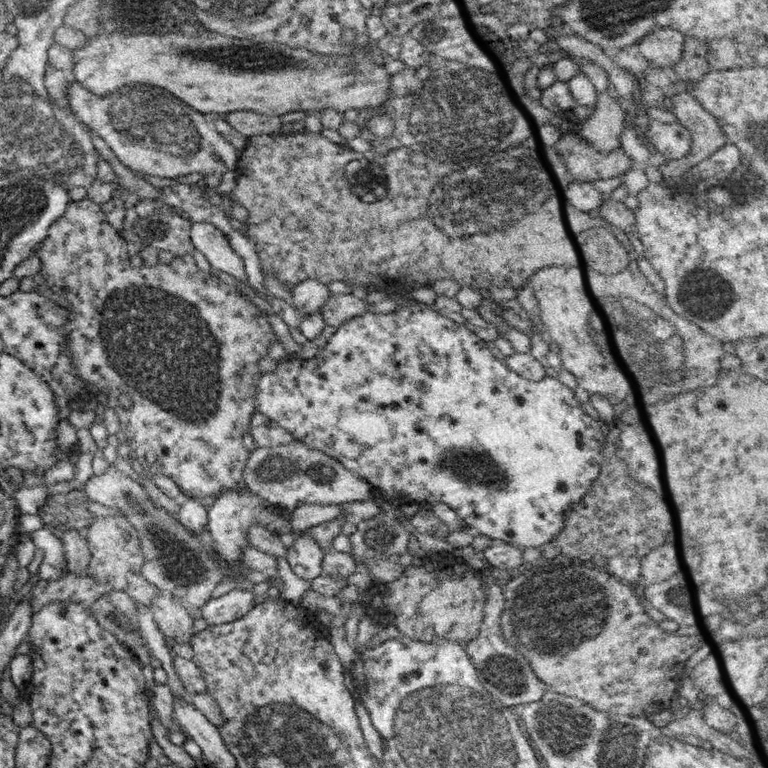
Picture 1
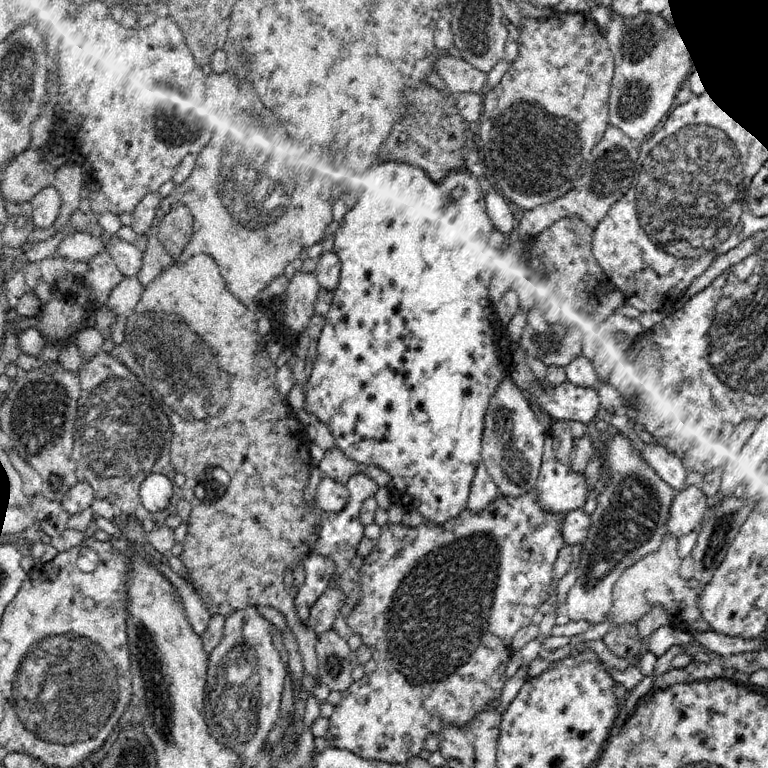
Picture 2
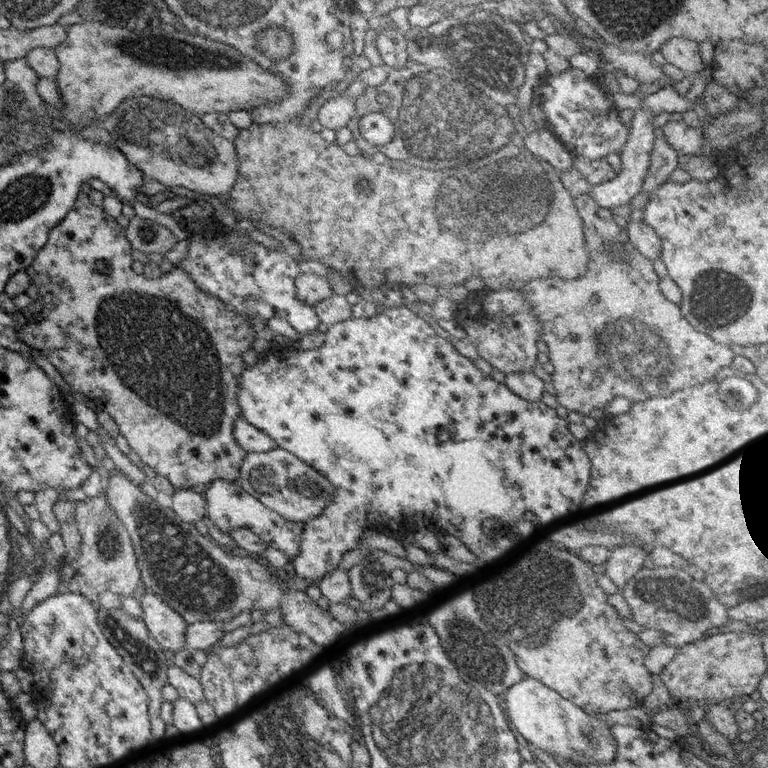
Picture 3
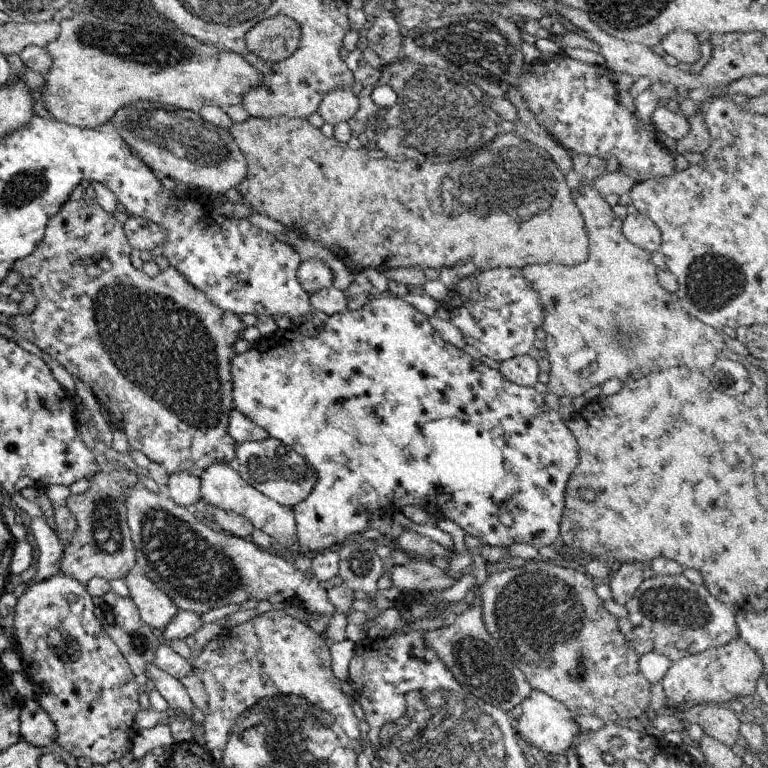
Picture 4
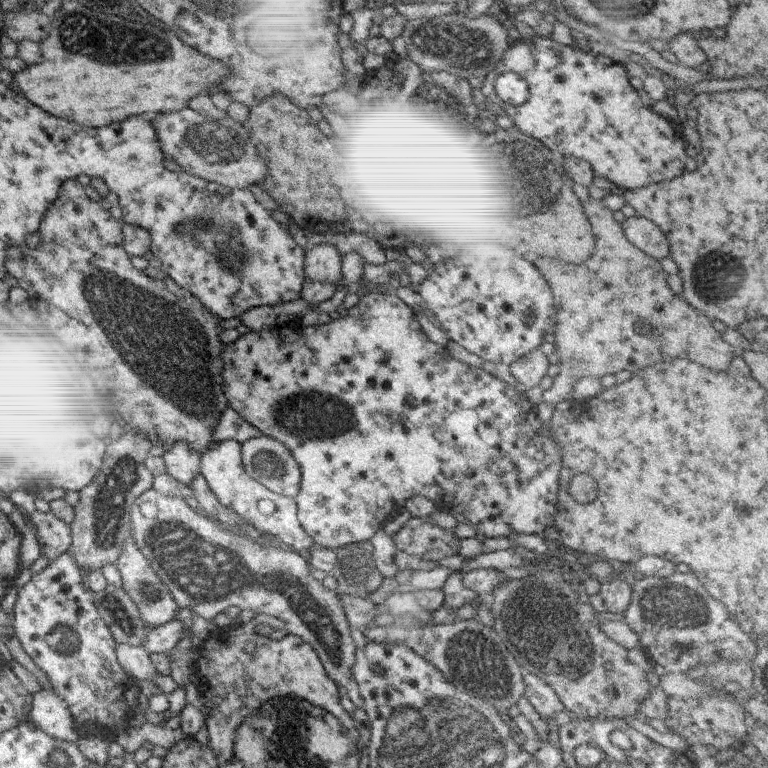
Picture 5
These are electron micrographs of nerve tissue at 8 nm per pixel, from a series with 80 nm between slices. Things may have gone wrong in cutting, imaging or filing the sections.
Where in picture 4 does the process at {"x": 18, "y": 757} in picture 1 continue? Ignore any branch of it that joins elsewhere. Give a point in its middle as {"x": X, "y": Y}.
{"x": 36, "y": 729}

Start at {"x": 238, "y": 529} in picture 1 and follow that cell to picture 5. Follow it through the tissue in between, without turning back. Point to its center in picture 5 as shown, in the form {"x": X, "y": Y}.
{"x": 225, "y": 476}

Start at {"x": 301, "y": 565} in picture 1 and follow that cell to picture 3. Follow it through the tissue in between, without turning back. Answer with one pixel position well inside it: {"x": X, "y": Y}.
{"x": 407, "y": 430}

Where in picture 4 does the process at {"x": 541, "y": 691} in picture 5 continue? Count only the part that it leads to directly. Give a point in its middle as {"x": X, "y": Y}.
{"x": 544, "y": 722}

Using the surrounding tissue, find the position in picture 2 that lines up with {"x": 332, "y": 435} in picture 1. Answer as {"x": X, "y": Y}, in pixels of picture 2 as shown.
{"x": 460, "y": 422}

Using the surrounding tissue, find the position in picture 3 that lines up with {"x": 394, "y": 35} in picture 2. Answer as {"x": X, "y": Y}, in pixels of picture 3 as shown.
{"x": 694, "y": 515}

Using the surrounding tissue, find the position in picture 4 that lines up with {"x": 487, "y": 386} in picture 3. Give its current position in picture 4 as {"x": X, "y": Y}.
{"x": 480, "y": 371}

